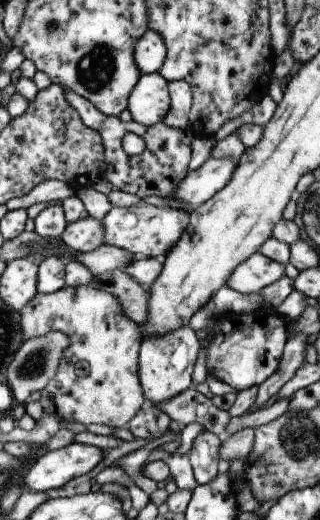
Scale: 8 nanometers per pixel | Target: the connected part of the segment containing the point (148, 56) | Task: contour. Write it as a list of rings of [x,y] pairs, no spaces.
[[[147,29],[134,44],[132,57],[140,75],[159,71],[166,57],[162,38],[155,31]]]

